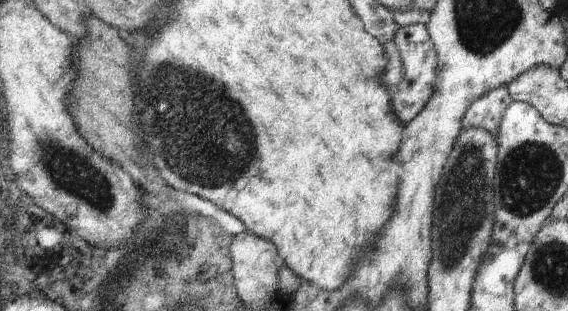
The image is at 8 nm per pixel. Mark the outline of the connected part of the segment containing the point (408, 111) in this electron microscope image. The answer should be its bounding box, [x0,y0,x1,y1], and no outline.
[389,24,438,124]

